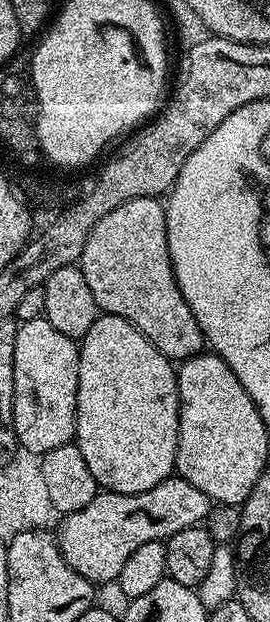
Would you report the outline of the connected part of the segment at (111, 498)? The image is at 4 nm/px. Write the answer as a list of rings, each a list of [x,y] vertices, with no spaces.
[[[181,477],[166,479],[156,485],[156,489],[144,493],[125,495],[103,490],[92,497],[84,509],[61,516],[56,527],[58,548],[64,561],[68,561],[80,577],[95,585],[113,584],[120,569],[124,569],[124,561],[128,561],[140,545],[165,541],[180,533],[180,529],[205,524],[211,506],[212,500],[207,495]]]

